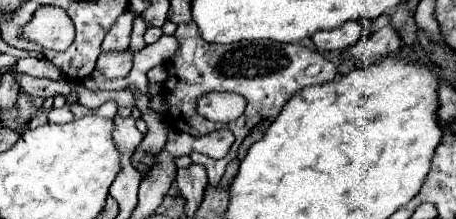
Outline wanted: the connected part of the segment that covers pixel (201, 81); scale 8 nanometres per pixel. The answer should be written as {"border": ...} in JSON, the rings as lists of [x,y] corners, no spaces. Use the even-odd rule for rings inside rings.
{"border":[[[195,21],[179,25],[175,37],[179,39],[181,45],[167,63],[167,71],[171,77],[165,81],[165,91],[163,91],[169,103],[169,113],[165,115],[167,125],[189,135],[207,135],[207,133],[219,131],[221,127],[229,129],[235,135],[235,143],[231,145],[231,151],[225,159],[215,161],[207,155],[191,153],[191,161],[207,169],[211,185],[217,185],[221,181],[225,167],[237,157],[237,149],[241,141],[259,121],[279,115],[281,107],[301,87],[319,85],[319,83],[325,83],[337,77],[337,67],[329,59],[325,59],[321,53],[311,51],[299,43],[239,41],[239,43],[229,43],[229,45],[213,45],[213,43],[207,43],[205,39],[199,39],[199,27],[195,27]],[[211,91],[233,91],[233,93],[243,95],[247,99],[245,113],[237,121],[231,121],[225,125],[203,119],[197,113],[195,103],[201,99],[201,95],[211,93]]]}

